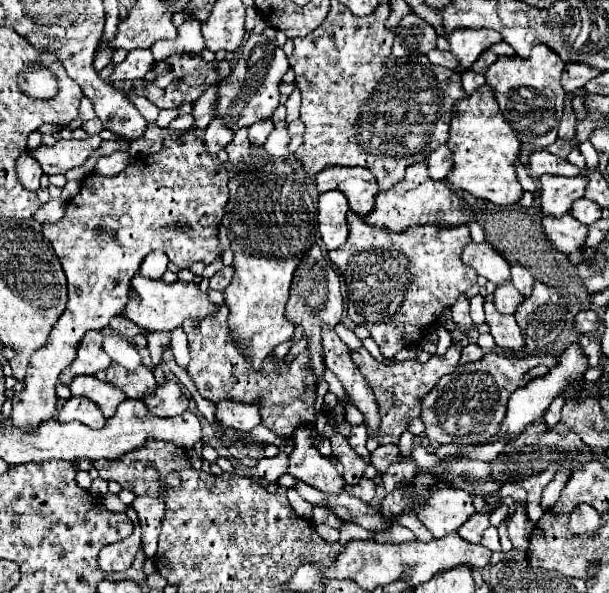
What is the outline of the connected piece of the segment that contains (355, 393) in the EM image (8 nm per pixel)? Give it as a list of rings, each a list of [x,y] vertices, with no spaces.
[[[324,327],[322,329],[322,347],[324,347],[324,361],[326,367],[340,379],[348,399],[354,403],[354,407],[358,407],[364,415],[364,425],[376,433],[376,427],[380,427],[380,411],[376,407],[376,399],[374,393],[370,389],[370,385],[366,383],[366,379],[362,377],[360,369],[356,367],[350,349],[346,343],[342,343],[338,339],[338,335]]]

